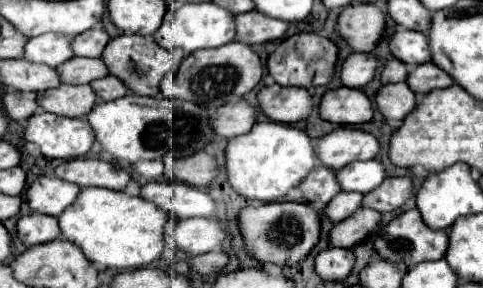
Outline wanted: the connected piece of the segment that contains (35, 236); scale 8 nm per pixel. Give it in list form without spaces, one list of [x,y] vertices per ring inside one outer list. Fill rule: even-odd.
[[[29,213],[17,219],[17,237],[27,245],[39,245],[47,243],[59,237],[59,227],[57,219],[51,215],[41,215],[41,213]]]

